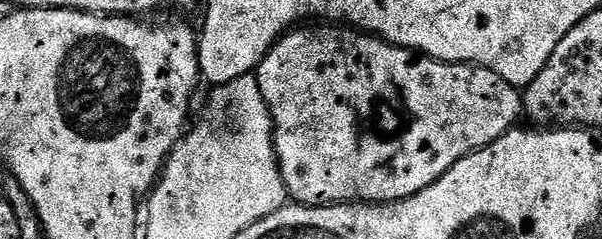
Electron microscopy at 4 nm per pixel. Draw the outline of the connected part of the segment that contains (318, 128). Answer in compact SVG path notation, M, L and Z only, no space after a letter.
M295 27L289 33L283 33L256 70L260 95L264 95L264 103L268 103L274 124L274 150L278 156L278 170L282 173L287 194L297 204L312 206L403 201L405 197L416 195L436 183L460 159L496 143L496 139L519 124L518 116L523 116L523 94L515 86L500 79L496 71L488 71L479 65L437 61L435 57L427 57L413 49L404 49L401 45L392 45L380 37L361 31L347 31L342 27L306 28L310 27Z

